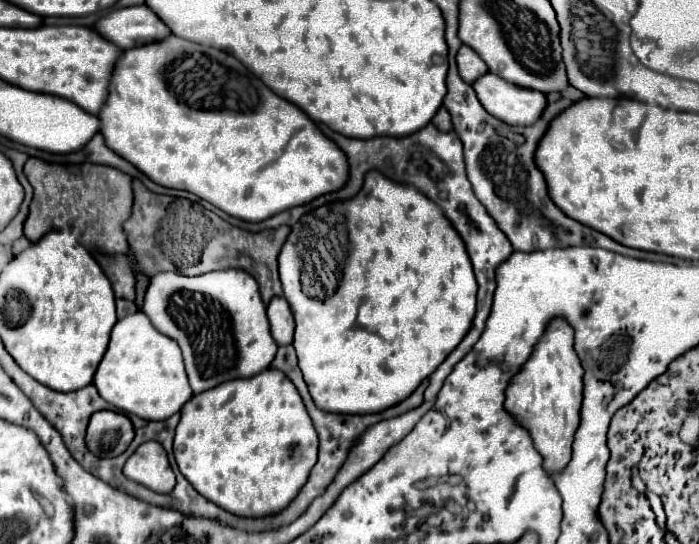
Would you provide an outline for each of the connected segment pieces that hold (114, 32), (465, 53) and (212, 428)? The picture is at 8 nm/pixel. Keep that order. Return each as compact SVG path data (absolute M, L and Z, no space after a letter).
M131 6L109 12L93 24L93 30L101 34L105 40L113 42L121 50L129 46L141 46L145 42L157 42L157 38L165 38L171 34L169 28L149 10L149 6Z
M469 46L459 48L459 52L457 52L457 68L459 66L461 66L461 78L465 82L469 82L469 84L473 84L477 78L487 74L485 62Z
M267 368L261 374L253 376L253 378L237 378L237 380L229 380L221 386L215 386L213 390L205 390L201 394L195 394L189 398L189 402L185 402L185 406L181 408L181 420L177 424L177 432L175 432L175 460L179 466L179 472L191 482L191 486L195 486L197 492L201 492L205 498L209 498L211 502L215 502L217 506L239 514L239 516L265 516L265 514L275 514L279 510L283 510L295 496L297 490L301 490L301 486L305 484L305 478L309 476L309 470L313 468L313 464L317 462L317 432L313 428L313 422L305 410L305 404L297 392L297 388L293 386L293 382L277 368Z

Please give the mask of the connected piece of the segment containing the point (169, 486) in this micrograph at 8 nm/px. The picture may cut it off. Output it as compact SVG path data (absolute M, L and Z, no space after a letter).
M153 440L141 444L131 454L131 458L127 460L127 464L123 468L123 474L129 480L135 480L161 494L169 494L169 490L173 490L173 482L175 482L175 474L169 466L165 448Z

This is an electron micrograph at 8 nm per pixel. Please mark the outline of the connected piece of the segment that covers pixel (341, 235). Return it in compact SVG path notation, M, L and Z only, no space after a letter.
M371 170L365 176L365 184L357 196L349 200L339 200L325 206L319 206L307 214L303 214L291 228L281 254L279 254L279 276L283 282L283 294L291 304L295 316L295 340L293 346L297 350L299 368L303 378L309 386L309 392L317 406L337 414L373 414L385 408L391 408L405 400L447 356L449 352L465 338L471 328L475 316L475 294L477 294L477 280L473 274L473 266L469 262L469 254L465 242L461 240L459 232L453 224L445 218L441 208L415 190L411 184L395 184L393 180L385 178L381 172Z

